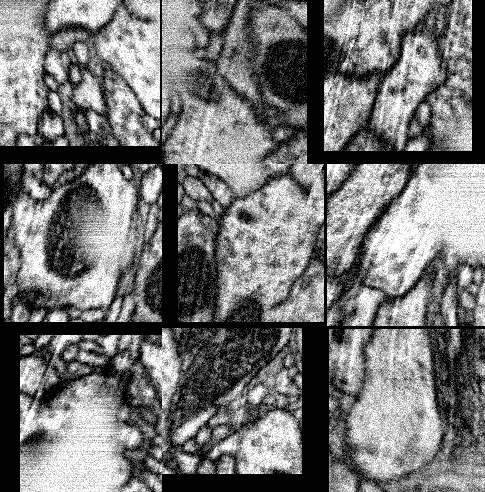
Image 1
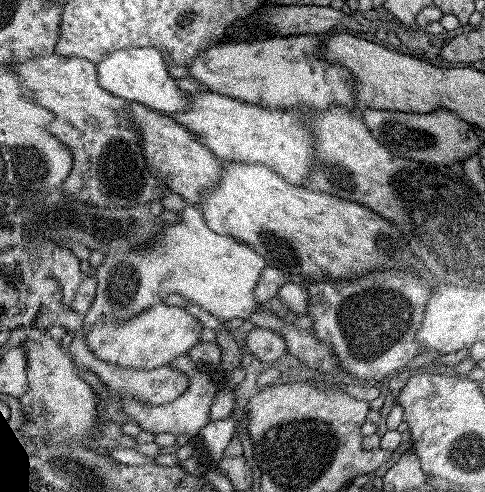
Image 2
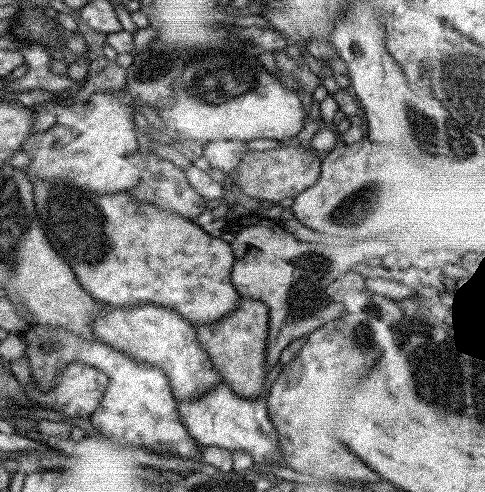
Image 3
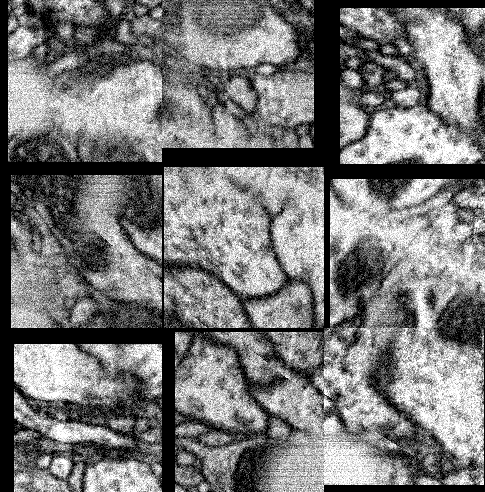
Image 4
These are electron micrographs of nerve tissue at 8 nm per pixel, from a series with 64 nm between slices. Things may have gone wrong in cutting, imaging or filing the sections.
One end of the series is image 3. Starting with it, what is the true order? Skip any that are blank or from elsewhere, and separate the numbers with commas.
3, 4, 1, 2

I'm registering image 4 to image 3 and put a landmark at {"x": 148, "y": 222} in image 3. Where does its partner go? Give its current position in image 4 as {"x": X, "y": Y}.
{"x": 181, "y": 176}

